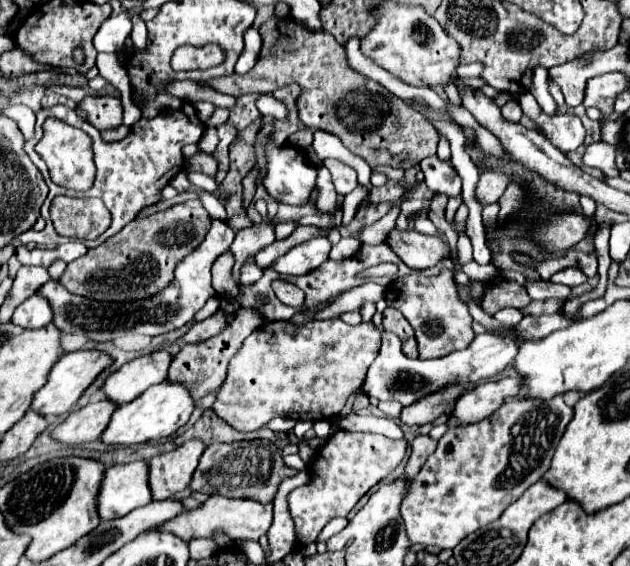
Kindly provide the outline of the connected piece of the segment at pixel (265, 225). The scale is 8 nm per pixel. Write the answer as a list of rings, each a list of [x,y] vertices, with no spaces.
[[[263,215],[263,221],[249,227],[249,229],[241,229],[235,235],[235,241],[231,245],[231,251],[235,253],[235,267],[233,267],[233,275],[239,281],[239,269],[243,265],[243,261],[247,259],[247,255],[255,255],[257,251],[261,251],[263,247],[267,247],[269,243],[275,241],[275,219]]]

